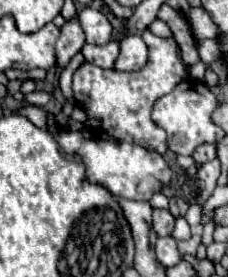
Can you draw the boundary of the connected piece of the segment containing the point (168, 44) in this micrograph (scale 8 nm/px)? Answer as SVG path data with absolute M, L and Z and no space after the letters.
M146 29L142 33L142 39L150 51L148 65L144 69L124 73L124 71L102 69L102 67L96 67L96 65L84 61L74 71L72 91L74 91L76 103L86 111L86 115L90 119L100 119L104 131L110 133L114 139L130 141L130 143L142 145L144 149L164 155L168 149L166 133L152 121L150 111L158 97L170 93L182 79L188 77L188 69L184 67L180 55L178 55L178 45L174 39L156 37L150 29Z

